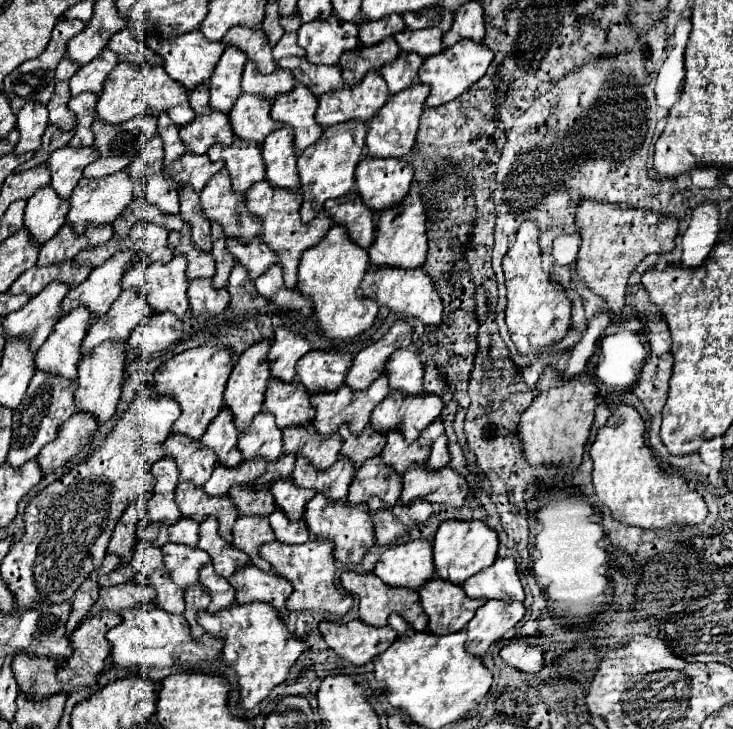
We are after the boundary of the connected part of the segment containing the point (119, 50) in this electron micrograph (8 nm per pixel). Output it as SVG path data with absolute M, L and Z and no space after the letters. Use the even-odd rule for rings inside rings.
M128 28L116 32L110 42L108 42L108 48L114 50L118 54L118 58L122 62L136 62L136 64L154 64L154 66L160 66L162 64L162 58L160 54L156 54L154 50L150 50L144 42L140 42Z

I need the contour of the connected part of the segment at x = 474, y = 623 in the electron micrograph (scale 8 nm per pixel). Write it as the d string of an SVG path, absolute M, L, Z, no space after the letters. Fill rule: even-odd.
M488 600L484 606L476 610L476 616L468 622L466 634L466 650L476 656L484 656L484 652L498 642L510 628L514 628L524 618L522 602L504 602L504 600Z

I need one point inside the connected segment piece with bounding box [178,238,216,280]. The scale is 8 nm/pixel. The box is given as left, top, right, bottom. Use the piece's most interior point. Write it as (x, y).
(201, 265)

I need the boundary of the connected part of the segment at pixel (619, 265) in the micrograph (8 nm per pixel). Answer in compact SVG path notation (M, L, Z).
M592 200L580 202L576 226L582 234L576 272L592 292L600 294L608 302L612 314L622 312L624 288L636 264L652 252L670 252L674 248L674 238L678 236L678 218L652 214L650 210L640 210L636 206L608 206L606 202Z

